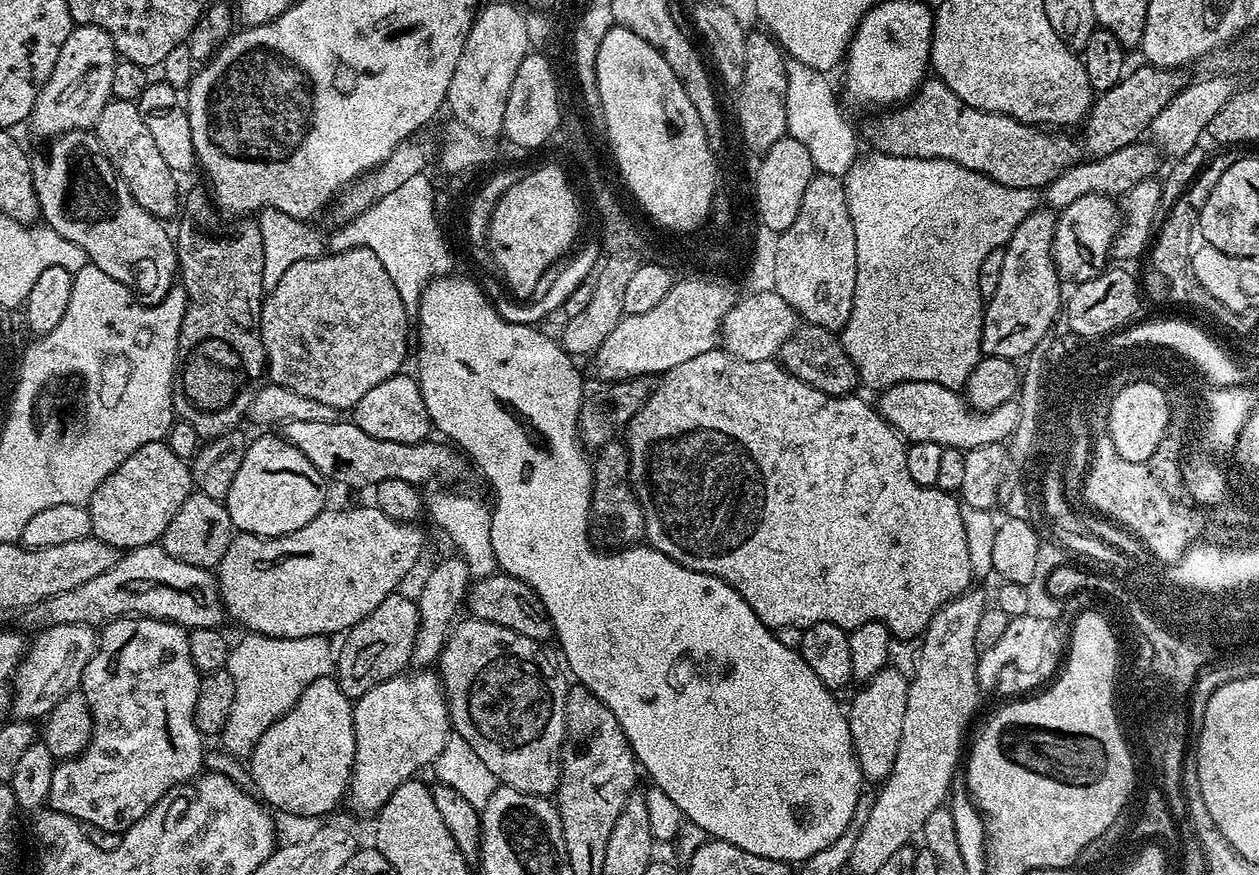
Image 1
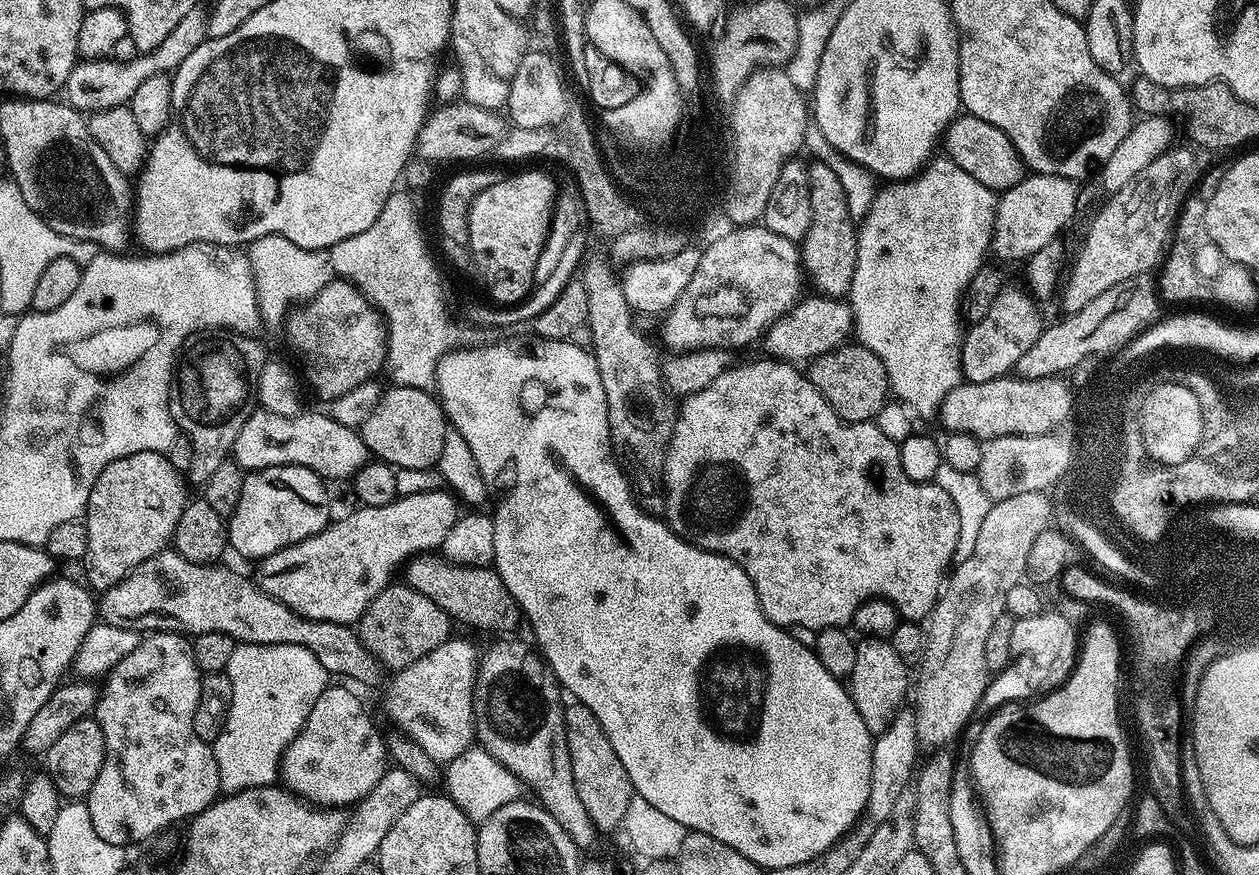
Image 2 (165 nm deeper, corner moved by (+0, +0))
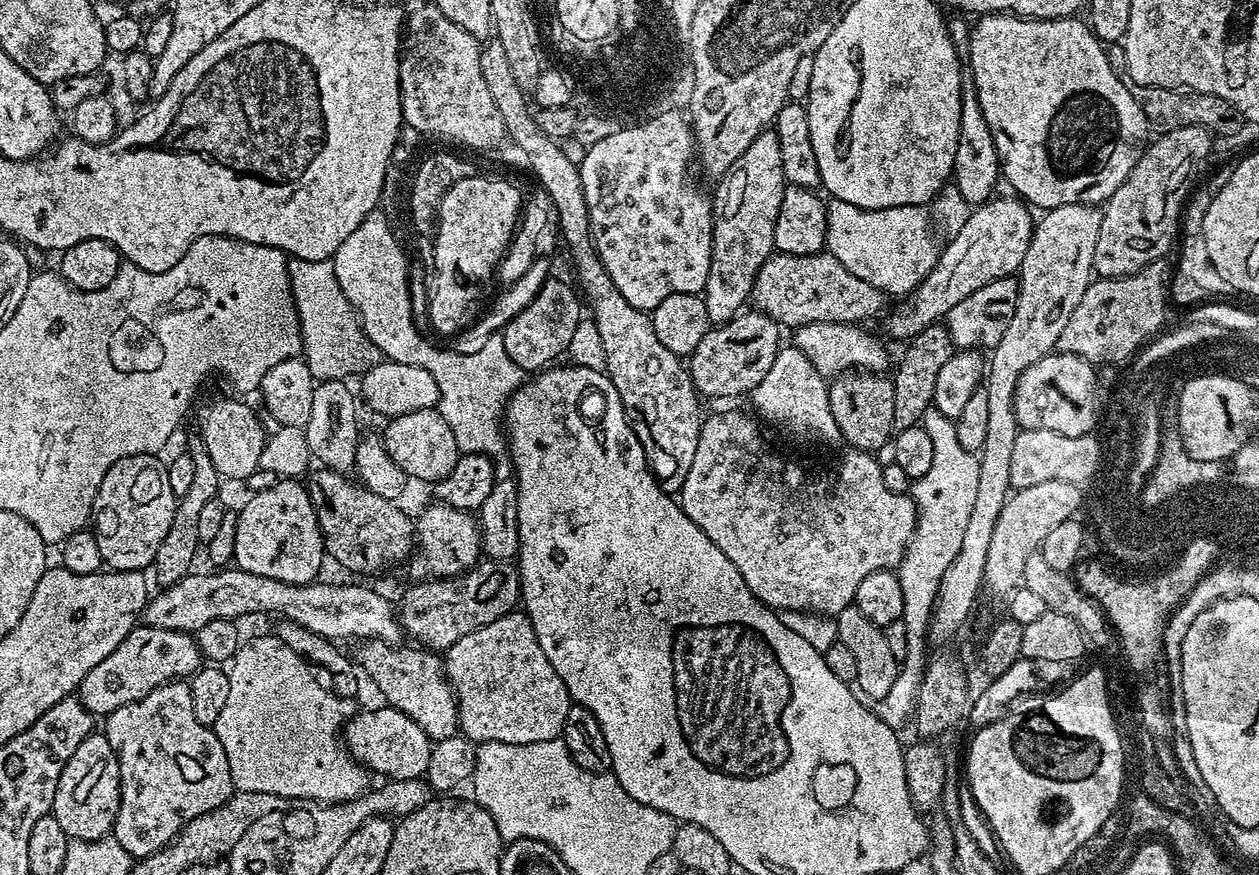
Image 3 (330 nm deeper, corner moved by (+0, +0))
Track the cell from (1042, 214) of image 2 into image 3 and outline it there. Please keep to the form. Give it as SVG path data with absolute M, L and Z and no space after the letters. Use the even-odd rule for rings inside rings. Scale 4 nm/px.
M993 198L979 206L973 207L968 213L968 220L961 228L955 229L952 242L945 245L941 253L940 261L936 264L935 270L924 279L914 291L903 297L900 313L888 320L888 332L896 340L911 341L912 337L926 330L931 324L943 321L948 312L962 298L970 298L974 290L982 290L990 282L998 282L998 278L1016 276L1019 273L1022 262L1026 258L1026 250L1032 241L1034 231L1033 209L1025 201L1019 198L1012 200L999 200Z

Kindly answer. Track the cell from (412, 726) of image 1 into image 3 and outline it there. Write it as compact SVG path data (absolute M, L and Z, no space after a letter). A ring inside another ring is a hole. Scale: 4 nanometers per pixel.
M523 611L508 612L502 618L490 622L490 626L482 626L470 634L466 634L466 638L458 638L458 642L454 642L454 646L450 646L443 653L442 659L444 674L452 683L452 688L456 692L456 705L460 707L459 731L469 740L480 744L489 744L490 742L529 744L530 742L550 742L563 733L566 726L566 714L570 714L570 710L574 707L574 701L572 695L566 690L566 682L562 682L562 678L558 678L558 670L554 670L554 666L550 666L550 658L546 658L545 651L539 645L538 634L534 632L530 618Z

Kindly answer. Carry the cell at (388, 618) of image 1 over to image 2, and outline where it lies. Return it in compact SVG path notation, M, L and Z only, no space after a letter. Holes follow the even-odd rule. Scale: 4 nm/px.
M393 582L368 603L368 608L358 621L358 635L362 643L387 669L399 670L418 662L430 650L442 646L450 639L448 632L454 628L453 621L426 594L409 588L403 582Z

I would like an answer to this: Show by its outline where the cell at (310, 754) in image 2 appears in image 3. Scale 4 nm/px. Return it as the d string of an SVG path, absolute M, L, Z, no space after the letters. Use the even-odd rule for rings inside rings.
M379 706L373 712L357 711L343 725L342 740L356 761L365 768L376 772L380 778L388 780L418 780L427 773L430 766L433 741L428 735L402 710Z

